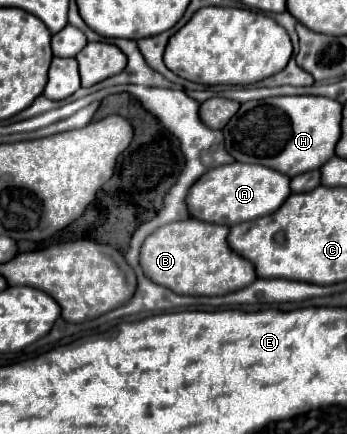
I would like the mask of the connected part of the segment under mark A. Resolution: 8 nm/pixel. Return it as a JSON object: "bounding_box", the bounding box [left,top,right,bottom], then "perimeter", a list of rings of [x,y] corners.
{"bounding_box":[185,162,291,226],"perimeter":[[[231,162],[205,172],[189,188],[185,204],[189,216],[195,220],[235,226],[241,222],[249,222],[253,218],[261,218],[265,214],[273,214],[273,210],[277,210],[277,206],[281,206],[281,202],[285,202],[285,198],[291,194],[289,182],[289,176],[269,170],[267,166]]]}

